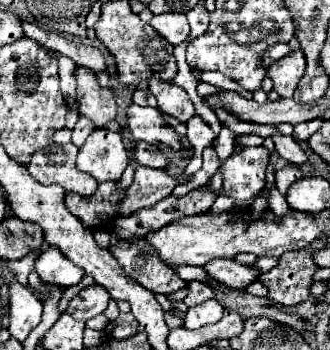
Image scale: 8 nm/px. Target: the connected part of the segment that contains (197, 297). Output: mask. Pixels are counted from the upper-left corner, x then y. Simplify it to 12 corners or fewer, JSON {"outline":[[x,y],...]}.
{"outline":[[191,281],[183,303],[193,307],[215,297],[207,283]]}

